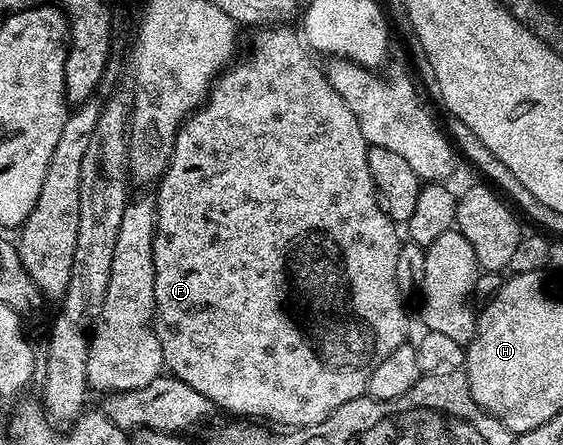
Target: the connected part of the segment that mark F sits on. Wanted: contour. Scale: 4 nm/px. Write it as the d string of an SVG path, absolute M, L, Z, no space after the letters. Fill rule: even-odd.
M265 25L254 30L252 32L253 44L249 47L249 56L242 63L240 61L234 62L232 66L222 71L209 89L207 102L198 107L181 124L181 130L177 132L177 140L173 146L173 156L169 162L169 167L159 180L159 186L156 188L158 191L155 191L157 227L153 239L153 259L155 328L159 343L162 345L163 357L165 358L164 366L171 372L172 378L182 379L184 383L191 385L191 389L195 389L195 393L203 393L203 397L211 400L214 408L221 410L222 407L225 411L231 411L235 414L232 416L254 417L256 420L268 421L270 424L282 423L282 428L285 429L296 429L298 427L319 425L319 421L327 421L327 417L331 417L331 413L335 413L335 409L339 409L339 405L347 405L347 401L362 398L369 390L371 373L375 373L377 366L383 361L387 361L387 357L391 357L391 353L395 353L397 347L406 346L405 330L409 327L409 319L405 316L406 300L395 281L395 265L402 245L402 240L397 239L399 227L398 224L389 220L387 213L383 213L383 209L377 200L377 190L371 181L371 169L367 169L367 153L370 146L363 137L363 129L359 129L359 121L355 121L355 113L351 113L351 109L347 109L347 101L343 101L343 97L339 97L339 93L335 93L335 89L330 85L324 70L320 66L317 68L316 61L312 59L314 56L311 54L310 48L303 42L302 36L298 32L296 35L295 32L288 31L289 29L285 25Z

